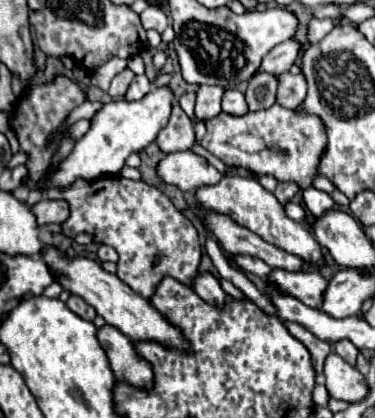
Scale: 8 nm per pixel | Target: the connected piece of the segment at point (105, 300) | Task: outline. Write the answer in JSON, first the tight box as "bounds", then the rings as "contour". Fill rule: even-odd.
{"bounds":[42,247,188,349],"contour":[[[44,247],[42,259],[48,263],[48,267],[56,273],[54,279],[68,289],[70,293],[78,295],[84,299],[88,305],[96,309],[104,321],[116,329],[120,329],[126,337],[132,341],[158,341],[168,347],[178,347],[178,349],[188,349],[188,341],[182,337],[182,333],[170,325],[152,305],[148,299],[136,295],[126,283],[122,283],[116,275],[108,273],[102,269],[100,263],[88,259],[88,257],[66,257],[60,249],[56,247]]]}

